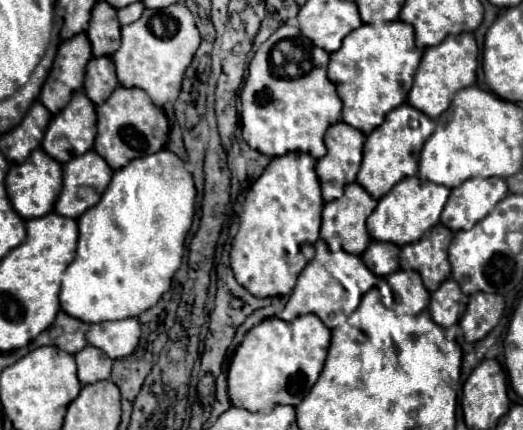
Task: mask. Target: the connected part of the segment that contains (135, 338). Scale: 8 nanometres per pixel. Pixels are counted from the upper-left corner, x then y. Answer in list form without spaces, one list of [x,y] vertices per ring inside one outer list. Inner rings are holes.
[[[125,318],[121,322],[97,322],[89,326],[87,344],[105,350],[109,358],[127,358],[133,354],[141,340],[141,324],[139,318]]]

